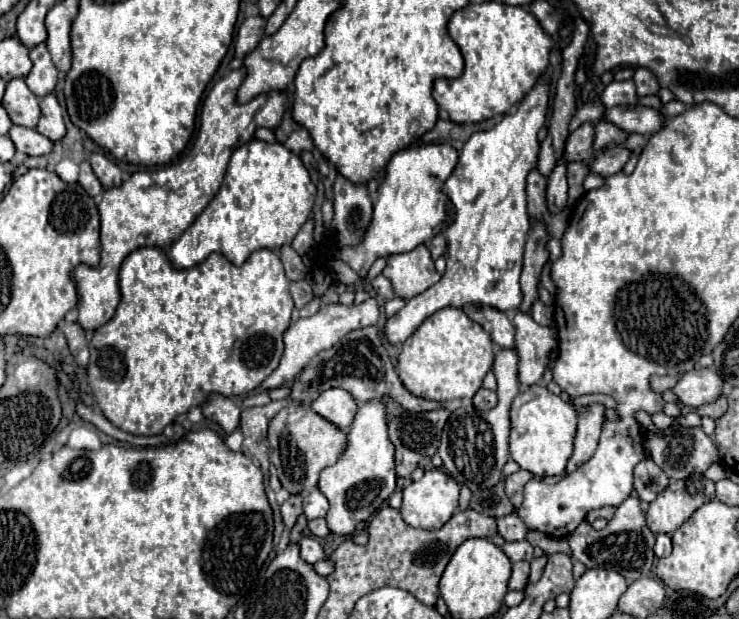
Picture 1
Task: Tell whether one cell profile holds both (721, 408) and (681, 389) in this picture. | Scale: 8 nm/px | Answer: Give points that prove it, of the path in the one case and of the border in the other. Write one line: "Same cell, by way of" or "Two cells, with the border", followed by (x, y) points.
Two cells, with the border (696, 410), (699, 406), (703, 406), (703, 404), (710, 404), (717, 400), (724, 391)

